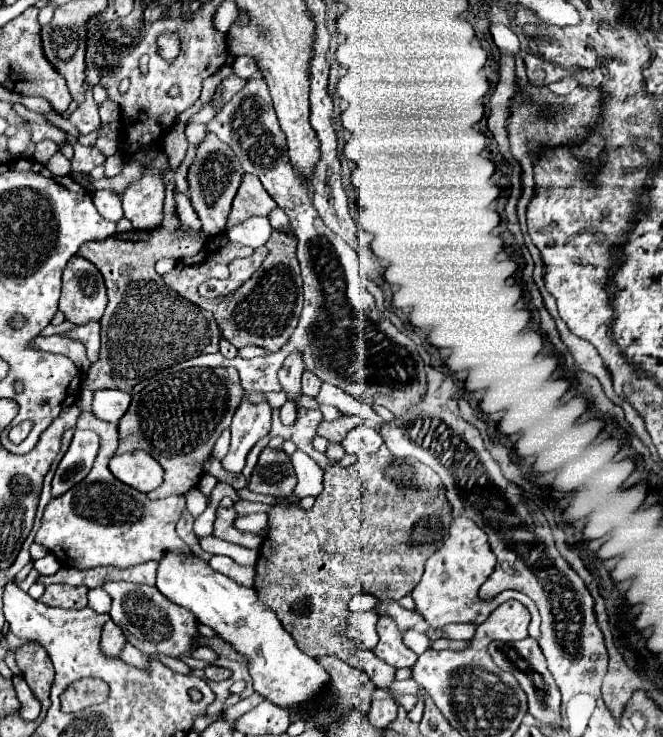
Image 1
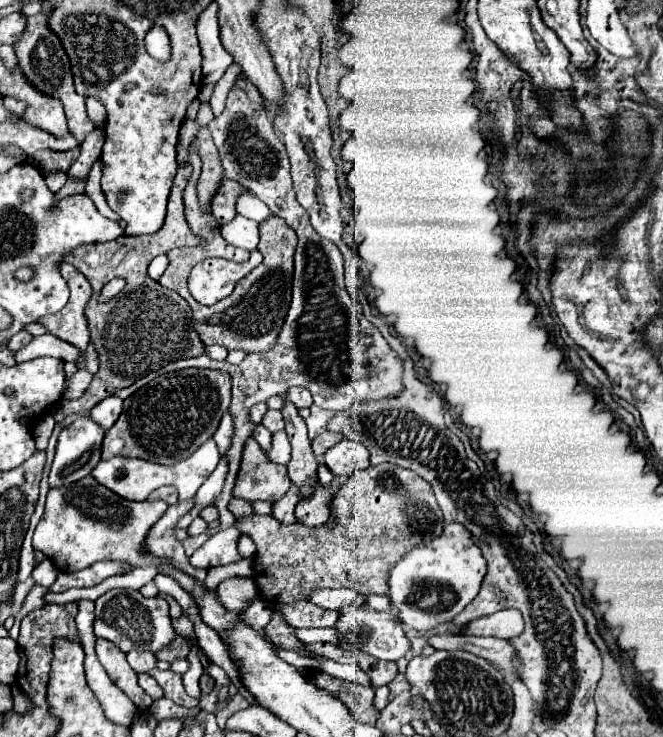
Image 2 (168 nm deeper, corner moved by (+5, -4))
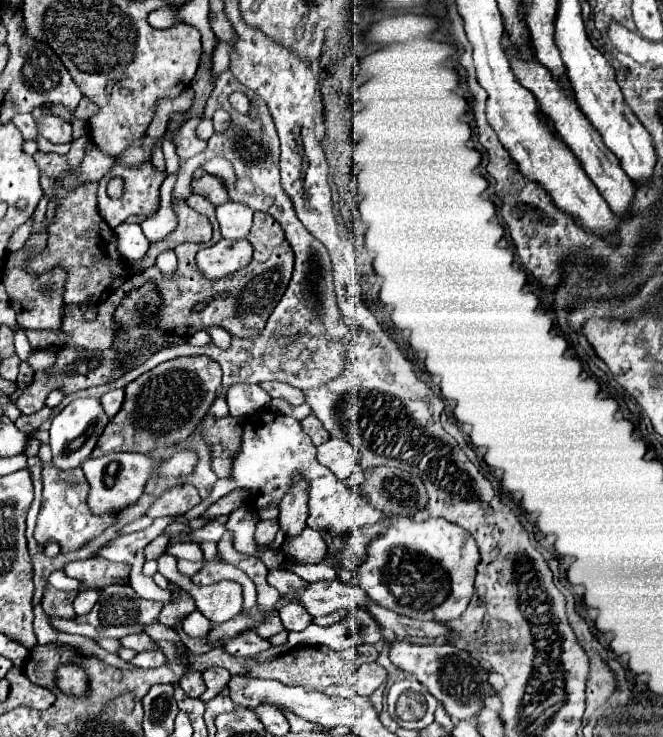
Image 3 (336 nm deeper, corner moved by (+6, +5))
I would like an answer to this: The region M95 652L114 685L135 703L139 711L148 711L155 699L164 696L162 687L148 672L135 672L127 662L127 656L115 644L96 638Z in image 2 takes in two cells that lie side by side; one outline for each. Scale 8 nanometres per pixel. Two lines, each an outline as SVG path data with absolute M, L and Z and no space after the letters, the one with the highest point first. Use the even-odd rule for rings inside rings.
M96 638L95 652L114 685L135 703L139 711L148 711L154 700L139 686L138 674L127 662L126 654L103 638Z
M148 672L139 673L138 682L145 694L149 695L151 699L161 699L164 696L162 687L152 675L148 675Z

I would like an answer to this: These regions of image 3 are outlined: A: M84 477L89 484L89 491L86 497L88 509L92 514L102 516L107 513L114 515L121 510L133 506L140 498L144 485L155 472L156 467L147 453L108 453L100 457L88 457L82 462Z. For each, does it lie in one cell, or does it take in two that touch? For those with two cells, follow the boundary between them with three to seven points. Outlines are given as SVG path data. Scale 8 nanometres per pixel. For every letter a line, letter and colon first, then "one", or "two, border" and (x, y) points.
A: one

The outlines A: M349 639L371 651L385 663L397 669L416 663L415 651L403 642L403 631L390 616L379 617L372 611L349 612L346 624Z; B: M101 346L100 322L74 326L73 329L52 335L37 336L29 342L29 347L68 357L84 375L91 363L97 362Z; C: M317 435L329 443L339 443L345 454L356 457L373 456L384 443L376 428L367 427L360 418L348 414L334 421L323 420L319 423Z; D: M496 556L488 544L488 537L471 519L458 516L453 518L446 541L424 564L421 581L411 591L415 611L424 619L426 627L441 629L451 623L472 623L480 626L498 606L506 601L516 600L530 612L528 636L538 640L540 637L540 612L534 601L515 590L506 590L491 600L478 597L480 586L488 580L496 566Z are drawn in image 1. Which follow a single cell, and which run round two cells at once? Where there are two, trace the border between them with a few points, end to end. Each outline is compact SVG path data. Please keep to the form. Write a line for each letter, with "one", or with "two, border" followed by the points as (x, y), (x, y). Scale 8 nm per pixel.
A: two, border (379, 617), (374, 630), (378, 640), (371, 650)
B: two, border (60, 335), (79, 340), (83, 344), (87, 358), (91, 362)
C: two, border (363, 423), (354, 426), (341, 439), (339, 444)
D: one

